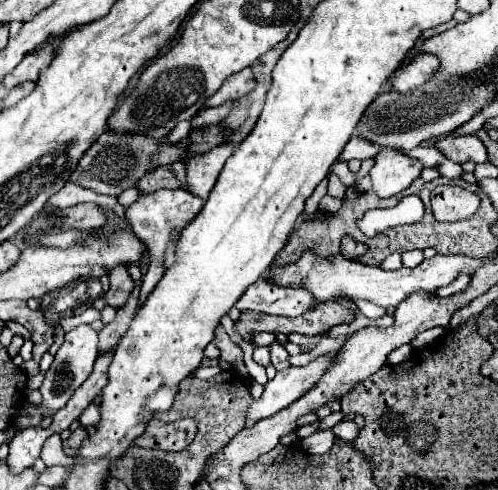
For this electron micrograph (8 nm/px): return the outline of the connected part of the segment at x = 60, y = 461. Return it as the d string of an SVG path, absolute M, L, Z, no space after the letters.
M58 434L50 436L50 438L44 442L40 458L44 460L46 466L68 466L68 464L74 464L74 462L76 462L74 458L66 456L66 454L62 452L62 440L60 440Z

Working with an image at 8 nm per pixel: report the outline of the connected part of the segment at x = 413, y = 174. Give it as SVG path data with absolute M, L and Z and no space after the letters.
M384 148L382 154L376 156L376 164L370 170L372 176L372 190L380 198L394 196L402 190L406 190L422 172L424 166L420 166L418 160L406 156L400 150Z

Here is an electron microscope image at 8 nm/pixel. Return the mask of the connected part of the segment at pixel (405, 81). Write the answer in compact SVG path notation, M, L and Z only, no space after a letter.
M432 54L416 56L406 66L400 66L388 78L388 84L398 92L406 92L406 90L418 88L424 82L428 82L432 78L432 74L436 72L436 68L438 68L438 58L436 56L432 56Z

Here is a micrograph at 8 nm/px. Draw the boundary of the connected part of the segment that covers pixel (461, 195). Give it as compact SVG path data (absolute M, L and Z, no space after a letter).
M438 186L432 191L432 212L439 222L469 218L480 202L476 193L460 186Z

